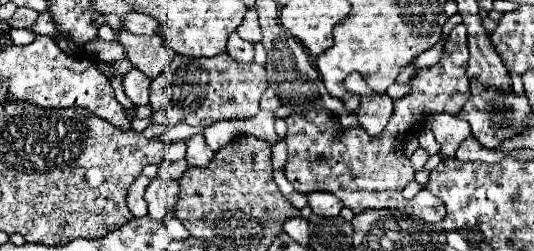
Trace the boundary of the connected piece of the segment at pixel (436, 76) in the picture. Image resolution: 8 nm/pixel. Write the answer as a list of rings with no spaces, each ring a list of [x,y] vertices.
[[[461,23],[452,30],[447,39],[439,63],[416,74],[411,80],[413,91],[394,101],[394,113],[379,137],[369,137],[361,127],[339,129],[337,117],[329,111],[307,111],[303,115],[285,117],[285,123],[289,127],[285,135],[289,151],[285,177],[299,193],[307,195],[311,191],[329,191],[355,213],[363,213],[365,209],[387,207],[411,213],[429,223],[441,221],[445,217],[445,205],[441,201],[439,211],[407,211],[407,205],[411,209],[411,203],[393,201],[389,199],[391,197],[389,193],[401,191],[409,181],[413,181],[415,175],[411,163],[407,163],[407,157],[403,153],[403,141],[410,128],[422,123],[425,117],[431,114],[457,115],[465,105],[465,101],[469,99],[469,79],[465,75],[467,61],[469,61],[467,29]]]

